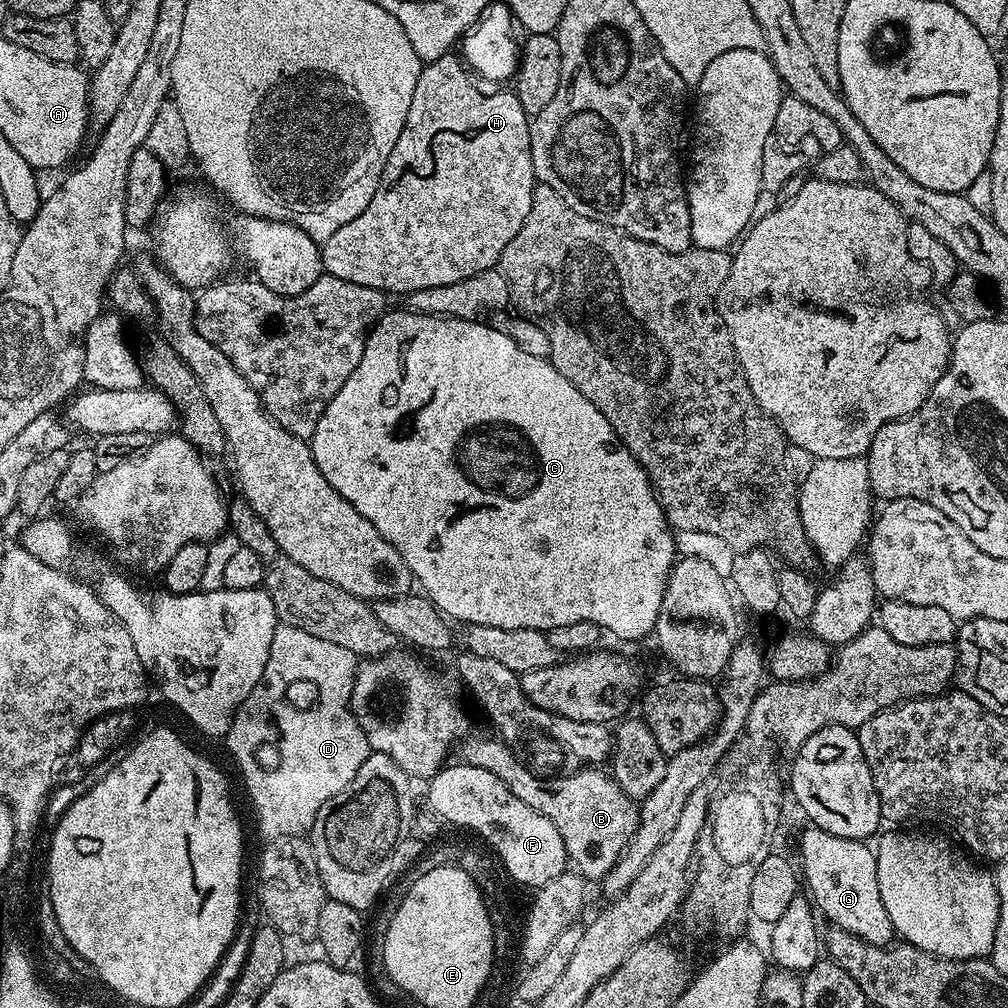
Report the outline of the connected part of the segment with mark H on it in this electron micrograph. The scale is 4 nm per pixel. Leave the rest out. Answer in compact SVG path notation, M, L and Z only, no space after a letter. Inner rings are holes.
M452 54L440 56L421 67L420 77L414 86L414 98L410 98L410 114L406 114L406 126L402 126L402 134L398 134L398 142L394 142L394 150L390 150L390 158L386 158L380 185L374 198L370 198L370 206L366 206L366 210L362 210L354 222L338 226L338 230L334 230L334 234L322 242L320 257L324 263L323 271L327 275L342 278L342 282L377 288L385 294L407 294L414 290L430 290L430 286L450 286L450 282L462 282L462 278L470 278L485 272L487 268L496 268L510 238L522 230L522 222L526 222L526 214L530 214L530 202L538 183L530 158L530 117L522 110L522 102L518 102L515 91L492 92L489 96L479 92L468 77L469 69L454 57Z

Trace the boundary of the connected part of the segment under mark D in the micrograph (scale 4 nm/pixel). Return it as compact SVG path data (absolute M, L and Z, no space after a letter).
M277 623L266 670L236 711L226 737L228 748L244 775L264 838L311 833L318 810L322 810L338 790L343 790L354 774L358 774L358 766L366 762L370 754L368 739L352 713L352 687L357 667L358 658L346 650L346 646L334 646L334 642L314 638L314 634L306 634L306 630Z

